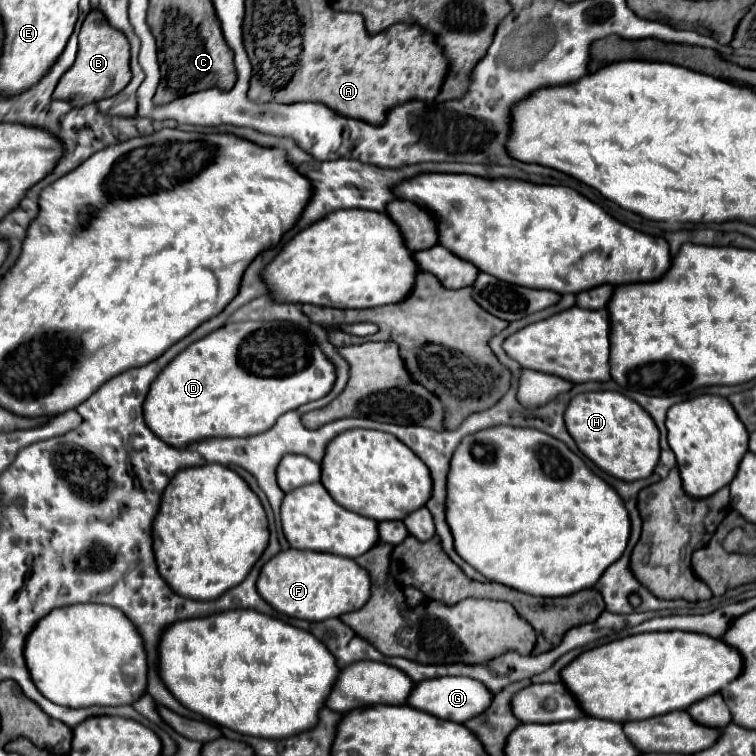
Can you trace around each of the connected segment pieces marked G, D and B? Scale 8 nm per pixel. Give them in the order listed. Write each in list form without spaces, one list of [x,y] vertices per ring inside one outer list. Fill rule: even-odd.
[[[443,676],[443,678],[435,678],[435,680],[423,680],[423,684],[415,684],[415,692],[411,694],[411,700],[407,700],[407,704],[411,708],[429,712],[437,718],[463,724],[471,716],[481,714],[483,708],[487,708],[491,704],[491,692],[487,688],[483,688],[483,684],[479,684],[471,678]]]
[[[273,320],[273,322],[239,322],[239,324],[225,324],[223,328],[207,334],[205,338],[201,338],[199,342],[193,342],[187,350],[183,350],[171,364],[165,366],[165,370],[157,376],[157,380],[151,384],[151,390],[145,398],[145,404],[143,404],[143,414],[145,414],[145,422],[149,424],[149,428],[161,438],[165,440],[167,444],[175,446],[175,448],[183,448],[195,440],[203,440],[203,438],[219,438],[219,436],[251,436],[249,432],[265,432],[269,430],[275,420],[289,412],[289,410],[295,410],[307,402],[313,402],[313,400],[319,400],[323,396],[327,396],[335,384],[335,364],[323,354],[323,350],[315,344],[313,336],[309,338],[309,334],[305,330],[301,330],[297,324],[293,322],[279,322],[279,320]]]
[[[91,10],[79,32],[79,52],[75,64],[61,76],[53,98],[69,100],[75,108],[81,108],[91,102],[99,102],[101,98],[109,98],[117,94],[131,80],[129,70],[129,42],[113,28],[101,10]]]

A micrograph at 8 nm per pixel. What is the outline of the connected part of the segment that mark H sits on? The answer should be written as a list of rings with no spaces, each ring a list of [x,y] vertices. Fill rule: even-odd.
[[[583,392],[571,398],[565,426],[577,448],[605,474],[623,482],[649,478],[659,460],[659,430],[653,418],[631,398],[619,392]]]

